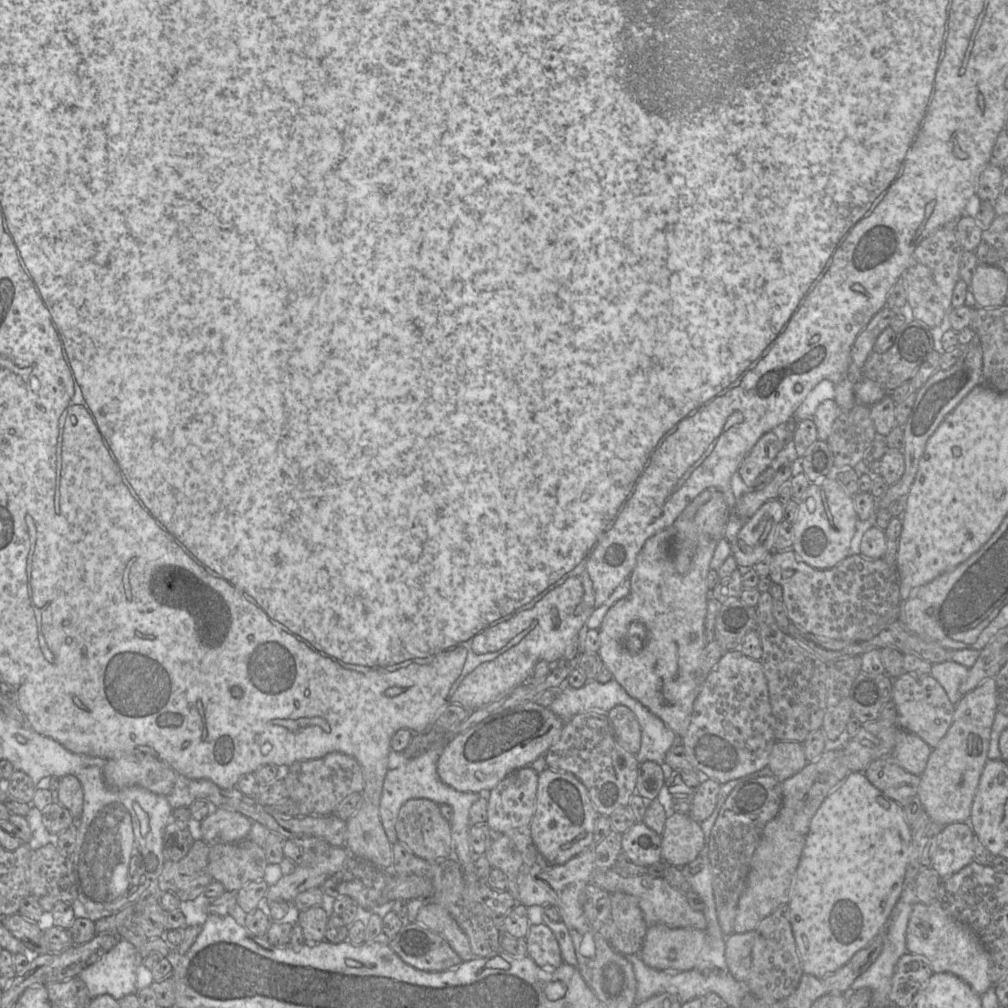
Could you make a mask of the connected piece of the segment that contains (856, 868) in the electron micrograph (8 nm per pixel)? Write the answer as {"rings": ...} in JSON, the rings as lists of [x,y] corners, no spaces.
{"rings":[[[850,772],[847,777],[825,798],[810,823],[810,830],[796,871],[789,917],[803,973],[825,977],[844,966],[856,952],[866,947],[877,935],[886,929],[891,913],[905,887],[905,873],[911,854],[911,826],[907,823],[904,807],[877,789],[864,772]]]}

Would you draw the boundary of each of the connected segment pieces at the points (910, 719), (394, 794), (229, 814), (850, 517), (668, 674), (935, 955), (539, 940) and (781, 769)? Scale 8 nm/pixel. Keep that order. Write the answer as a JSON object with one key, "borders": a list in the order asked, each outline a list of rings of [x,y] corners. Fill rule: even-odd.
{"borders":[[[[903,673],[893,681],[892,700],[897,707],[897,725],[918,735],[932,749],[940,743],[953,722],[955,705],[940,683],[930,674]]],[[[438,741],[431,748],[429,748],[426,752],[419,755],[418,757],[415,757],[412,759],[404,758],[404,762],[401,763],[397,768],[388,770],[385,780],[384,780],[382,795],[380,799],[381,822],[386,832],[386,835],[389,839],[389,842],[391,844],[394,844],[398,842],[398,836],[396,832],[397,817],[398,817],[400,808],[405,802],[407,802],[410,799],[424,798],[424,799],[429,799],[438,805],[442,805],[442,804],[450,805],[453,808],[453,812],[454,812],[454,816],[451,821],[452,849],[455,851],[455,854],[458,857],[458,863],[461,866],[461,869],[463,871],[464,879],[466,882],[476,882],[478,880],[486,880],[486,879],[479,879],[478,876],[476,875],[474,863],[477,860],[478,856],[480,855],[475,854],[473,852],[472,847],[469,842],[469,828],[471,826],[470,818],[469,818],[469,811],[470,811],[472,804],[478,800],[481,794],[474,793],[474,792],[457,791],[454,788],[442,782],[441,779],[439,778],[439,775],[437,773],[437,762],[447,742],[448,741]]],[[[212,808],[200,822],[201,839],[207,844],[238,842],[249,838],[253,821],[234,809]]],[[[829,478],[810,483],[799,501],[798,511],[791,524],[792,549],[803,562],[819,570],[830,569],[850,556],[851,542],[858,527],[861,527],[853,496],[837,480]]],[[[711,491],[699,494],[677,517],[671,527],[646,540],[637,563],[629,575],[628,594],[606,612],[599,627],[598,654],[625,691],[650,712],[659,717],[680,738],[686,733],[694,702],[701,690],[701,655],[707,645],[705,617],[710,590],[707,576],[718,541],[700,535],[688,573],[680,574],[670,552],[671,540],[681,523],[691,522],[698,509],[711,497]],[[633,622],[645,625],[648,640],[643,649],[631,654],[623,647],[623,639]]],[[[940,902],[913,905],[906,932],[906,948],[909,953],[925,956],[933,973],[951,973],[966,982],[979,996],[993,986],[989,977],[990,956],[983,943],[967,925],[953,918]]],[[[530,924],[525,940],[527,955],[542,969],[556,969],[562,964],[558,941],[546,924]]],[[[777,741],[770,755],[768,767],[779,782],[797,774],[807,764],[803,743],[795,741]]]]}

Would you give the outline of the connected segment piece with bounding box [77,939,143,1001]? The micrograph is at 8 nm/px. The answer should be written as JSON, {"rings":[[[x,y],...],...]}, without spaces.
{"rings":[[[120,939],[107,954],[77,977],[85,983],[92,999],[108,994],[119,1001],[126,995],[137,993],[136,970],[142,960],[132,943]]]}

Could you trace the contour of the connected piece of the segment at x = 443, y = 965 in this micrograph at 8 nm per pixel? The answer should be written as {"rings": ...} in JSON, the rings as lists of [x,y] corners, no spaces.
{"rings":[[[416,921],[404,922],[388,944],[405,963],[424,971],[444,971],[462,962],[442,936]]]}

